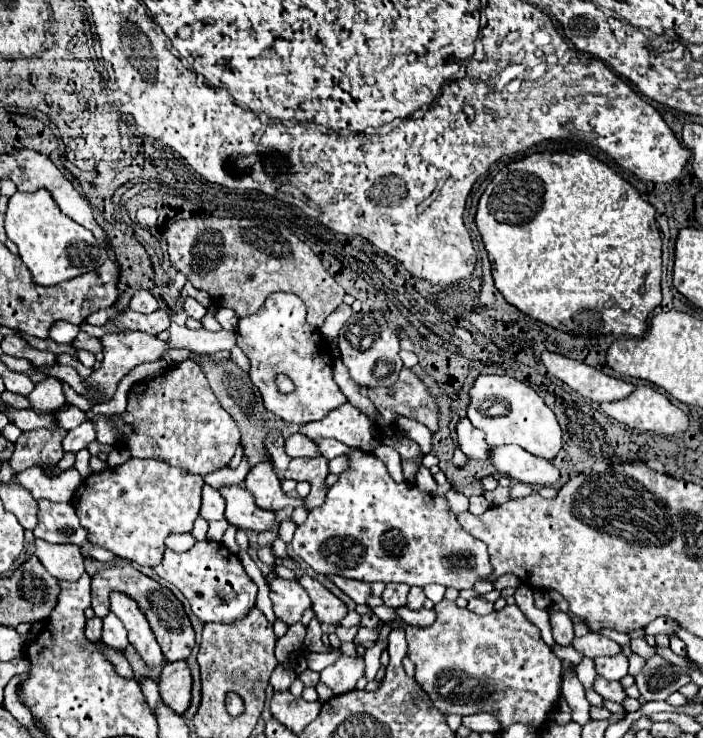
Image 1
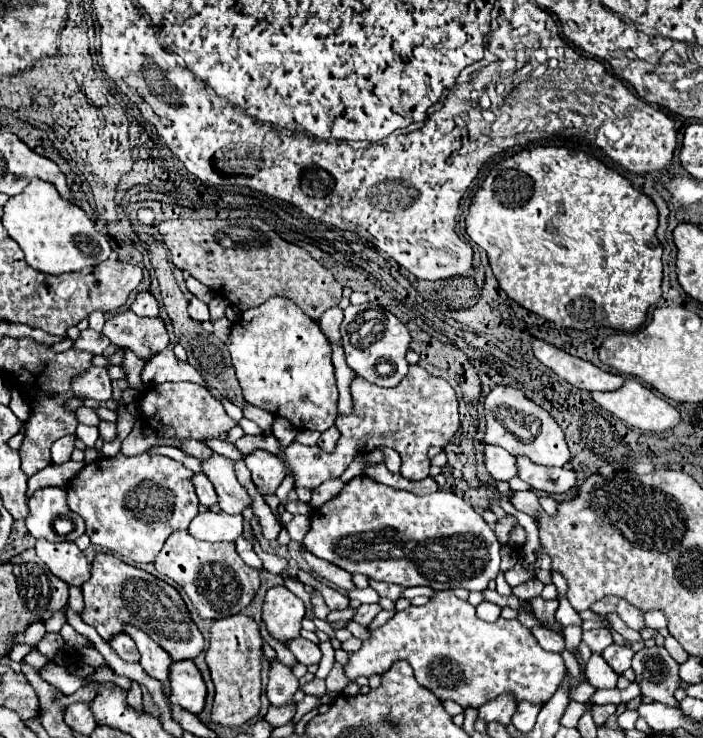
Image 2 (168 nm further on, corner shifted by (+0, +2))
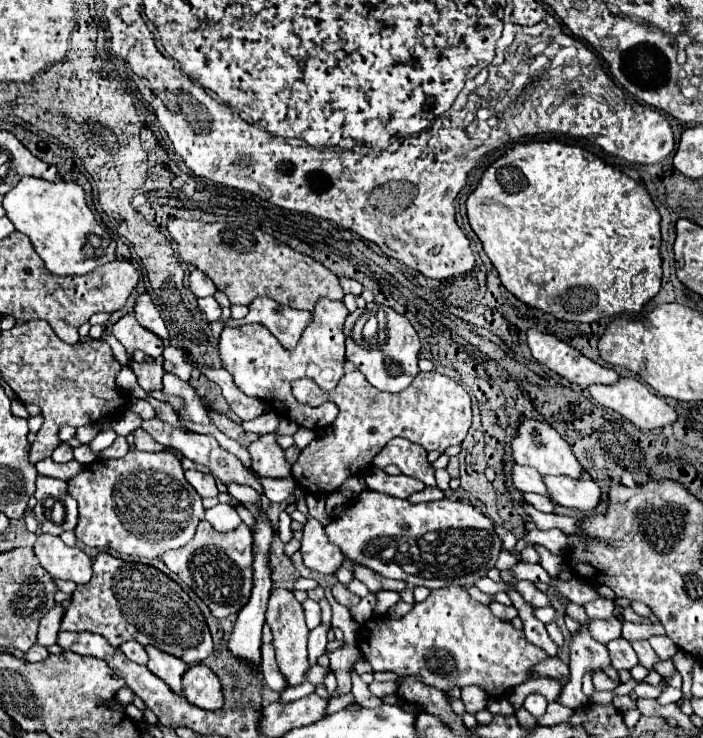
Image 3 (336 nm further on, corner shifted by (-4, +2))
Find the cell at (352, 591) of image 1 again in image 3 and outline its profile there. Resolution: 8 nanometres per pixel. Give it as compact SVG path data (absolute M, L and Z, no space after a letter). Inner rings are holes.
M307 513L307 523L305 523L305 527L303 527L301 555L303 555L303 561L305 561L305 565L307 565L309 569L313 569L313 571L317 571L317 573L323 573L323 575L335 575L335 571L343 565L343 553L341 553L335 545L327 543L327 537L323 535L323 525L321 525L317 519L309 517L309 513Z

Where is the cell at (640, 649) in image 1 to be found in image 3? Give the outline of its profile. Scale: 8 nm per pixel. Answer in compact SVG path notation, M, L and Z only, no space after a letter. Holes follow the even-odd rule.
M595 599L591 603L585 603L585 613L589 615L589 619L611 619L615 617L615 601L611 599Z

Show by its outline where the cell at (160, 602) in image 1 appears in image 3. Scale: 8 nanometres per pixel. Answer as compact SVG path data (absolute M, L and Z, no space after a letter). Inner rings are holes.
M99 553L93 561L93 577L87 585L77 585L71 605L67 607L61 619L61 631L89 631L103 635L113 647L119 647L125 641L139 641L141 645L153 645L169 655L183 659L187 665L201 663L213 653L213 639L209 627L197 607L197 603L165 573L157 571L151 565L121 561L109 553Z

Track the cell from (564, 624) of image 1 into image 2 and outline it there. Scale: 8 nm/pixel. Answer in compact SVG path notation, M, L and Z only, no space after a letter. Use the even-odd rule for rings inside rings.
M533 597L529 599L531 603L531 609L535 613L535 617L543 619L543 621L549 621L549 623L555 623L555 611L557 611L557 601L545 601L543 597Z

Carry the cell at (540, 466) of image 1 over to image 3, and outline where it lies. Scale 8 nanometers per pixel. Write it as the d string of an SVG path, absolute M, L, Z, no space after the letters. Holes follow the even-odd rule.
M545 475L543 483L549 491L549 497L553 503L573 507L579 511L591 511L599 501L599 487L593 479L583 475L581 479L571 477L553 477Z

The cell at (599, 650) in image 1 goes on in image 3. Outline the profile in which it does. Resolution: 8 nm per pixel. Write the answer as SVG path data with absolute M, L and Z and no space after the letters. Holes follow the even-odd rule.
M597 619L597 621L589 621L589 633L593 635L595 641L599 643L609 643L613 639L619 639L621 637L621 621L619 619Z

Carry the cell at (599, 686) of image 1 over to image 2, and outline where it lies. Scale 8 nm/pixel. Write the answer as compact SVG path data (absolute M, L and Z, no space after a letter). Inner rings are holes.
M593 653L587 661L587 681L595 687L595 689L607 689L607 687L615 687L617 685L617 673L605 663L605 659L597 653Z

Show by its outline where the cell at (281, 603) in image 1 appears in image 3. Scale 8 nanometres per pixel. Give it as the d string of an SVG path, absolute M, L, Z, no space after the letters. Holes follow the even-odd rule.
M273 589L271 597L269 597L265 619L267 619L267 623L269 623L271 631L273 631L273 645L275 645L275 651L277 651L277 665L279 665L281 673L287 677L289 685L303 683L303 675L309 669L309 663L307 663L307 637L309 637L309 629L305 625L303 605L295 599L293 591Z

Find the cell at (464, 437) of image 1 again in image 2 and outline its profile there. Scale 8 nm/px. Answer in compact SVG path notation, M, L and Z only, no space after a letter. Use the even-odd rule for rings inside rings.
M495 445L485 447L485 465L495 481L509 481L517 475L515 457L511 457L507 451Z

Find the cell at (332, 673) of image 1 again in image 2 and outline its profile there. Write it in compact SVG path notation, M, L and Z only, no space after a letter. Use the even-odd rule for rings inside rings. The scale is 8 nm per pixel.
M437 591L427 605L409 607L405 611L397 611L393 619L389 619L379 629L371 631L371 637L363 641L363 647L349 655L349 665L345 665L347 677L353 681L359 675L383 675L395 661L407 661L417 681L433 691L441 701L453 699L461 707L481 707L483 703L495 699L497 695L511 691L515 693L517 701L531 701L531 703L545 703L563 683L563 675L567 675L567 667L559 653L549 653L539 647L531 631L519 621L507 621L499 617L495 623L481 621L475 615L475 607L469 601L461 601L453 595L453 591Z

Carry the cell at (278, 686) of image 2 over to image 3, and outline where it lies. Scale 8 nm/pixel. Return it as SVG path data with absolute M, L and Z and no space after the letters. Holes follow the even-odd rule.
M263 645L261 647L261 673L265 677L267 687L271 687L273 691L281 693L287 687L287 679L281 675L277 661L275 661L275 649L273 645Z

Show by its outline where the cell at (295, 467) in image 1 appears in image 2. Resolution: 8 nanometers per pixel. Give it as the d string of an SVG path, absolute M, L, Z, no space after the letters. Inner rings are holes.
M411 365L407 377L393 389L383 389L377 387L373 383L367 383L365 379L359 379L359 375L353 377L351 381L351 397L353 397L353 411L351 415L337 415L335 427L339 429L341 437L337 441L337 447L333 453L325 453L321 447L307 447L307 445L299 445L299 443L291 443L285 449L285 457L295 473L295 485L297 487L307 487L307 489L315 489L319 487L323 481L327 479L335 479L341 477L341 473L349 467L349 463L355 459L355 455L365 453L365 451L373 451L375 447L391 447L401 455L400 473L406 479L411 481L419 481L429 476L429 457L427 457L427 449L429 447L445 447L455 433L459 431L459 401L457 395L453 391L453 387L439 377L429 375L423 367L419 365Z

